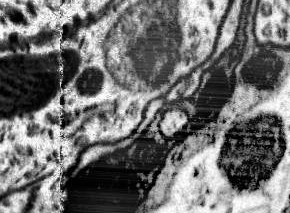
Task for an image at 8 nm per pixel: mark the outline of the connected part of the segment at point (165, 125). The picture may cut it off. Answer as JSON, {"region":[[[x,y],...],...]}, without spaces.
{"region":[[[172,107],[172,109],[166,109],[164,115],[162,115],[162,121],[160,121],[160,133],[166,137],[166,139],[174,139],[176,135],[180,135],[184,131],[188,123],[188,115],[186,111],[178,109],[178,107]]]}

